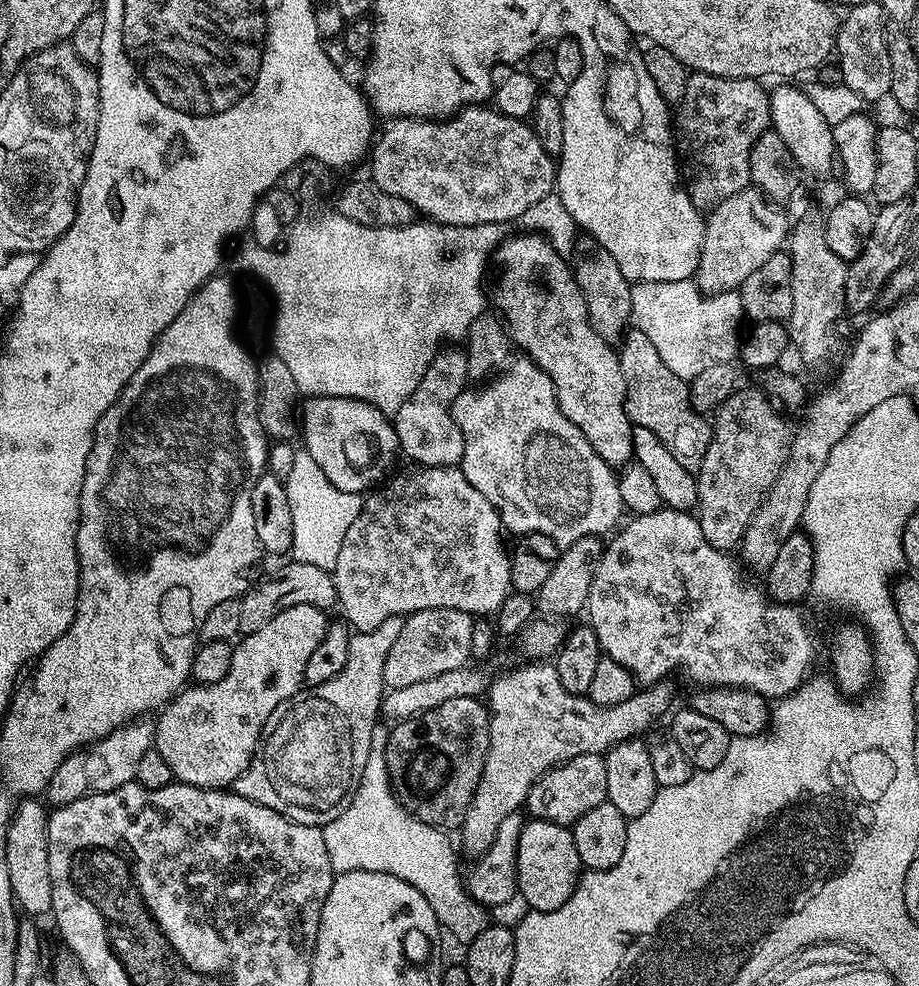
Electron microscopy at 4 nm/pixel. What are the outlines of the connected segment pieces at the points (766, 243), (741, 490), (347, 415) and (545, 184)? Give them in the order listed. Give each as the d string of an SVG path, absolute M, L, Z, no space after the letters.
M749 186L726 198L726 202L707 213L704 241L696 267L694 284L701 293L734 292L763 266L769 258L785 247L790 219L779 203L773 202L755 186Z
M737 387L724 404L716 408L712 441L706 458L695 473L698 486L698 519L706 542L731 553L744 539L746 530L768 492L774 486L792 446L793 429L776 413L767 391Z
M308 396L305 401L298 412L303 451L318 462L326 479L338 490L357 494L379 485L389 475L392 459L398 456L399 440L393 421L372 404L354 398Z
M469 106L461 108L459 112L447 118L413 118L411 116L401 116L393 119L392 124L384 133L379 133L378 139L371 145L370 160L372 156L372 173L370 179L377 184L386 194L396 195L404 199L413 210L420 212L421 217L427 218L433 224L449 224L450 226L478 226L479 224L499 224L507 225L507 220L519 221L534 202L542 202L542 198L553 195L556 186L556 169L558 167L554 156L543 149L539 141L538 134L535 133L533 125L510 118L506 114L497 112L492 106Z

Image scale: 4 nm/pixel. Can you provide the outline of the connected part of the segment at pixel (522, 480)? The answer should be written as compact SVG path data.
M513 359L491 382L462 391L453 402L451 414L465 439L465 452L458 467L466 482L470 482L470 486L474 486L474 490L478 490L478 494L489 500L500 513L501 525L507 531L509 528L516 532L517 537L532 532L546 534L546 538L561 546L587 536L603 537L604 532L611 533L621 523L620 515L626 512L617 473L598 458L582 430L562 414L552 379L532 359L520 359Z

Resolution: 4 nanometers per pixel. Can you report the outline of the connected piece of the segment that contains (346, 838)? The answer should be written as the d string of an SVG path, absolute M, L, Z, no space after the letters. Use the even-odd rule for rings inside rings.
M378 726L370 738L370 758L366 758L366 770L362 770L362 778L358 782L358 790L352 795L350 806L334 818L334 822L323 825L324 837L326 838L326 854L330 854L330 866L333 873L357 872L385 872L391 876L402 878L430 902L434 914L440 919L441 929L448 932L461 946L467 946L486 930L490 923L489 909L485 905L476 903L467 891L462 887L462 876L456 873L456 852L454 840L443 828L435 828L418 818L414 818L411 812L404 809L392 790L392 783L388 781L386 770L386 742L388 741L389 729Z

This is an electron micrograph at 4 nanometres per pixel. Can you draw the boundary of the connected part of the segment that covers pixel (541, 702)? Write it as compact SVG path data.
M528 662L525 668L512 668L509 672L504 672L496 681L491 681L490 687L486 692L486 707L490 713L488 721L490 722L490 746L488 747L488 757L484 763L484 777L480 780L478 790L474 794L474 798L470 802L470 806L464 815L463 824L459 825L458 833L460 832L460 840L458 836L458 844L461 849L465 848L466 851L472 855L472 858L478 858L482 853L488 849L490 842L494 842L494 834L498 830L498 826L502 826L502 821L505 820L509 814L520 812L525 807L530 790L534 786L534 782L539 780L547 774L550 769L556 767L557 764L564 764L570 758L578 758L582 754L594 754L599 752L601 754L607 753L608 749L613 744L621 744L624 740L631 740L633 738L643 735L644 730L648 729L656 720L660 719L672 706L676 694L678 692L678 684L674 678L665 678L658 683L649 685L643 692L637 692L631 696L626 702L619 704L617 708L602 708L599 704L589 700L587 696L575 696L566 690L566 686L562 686L562 682L558 682L558 674L556 673L555 663L552 662Z

